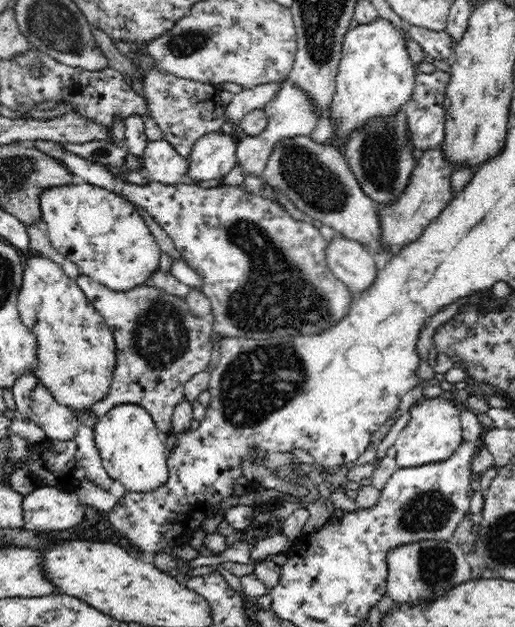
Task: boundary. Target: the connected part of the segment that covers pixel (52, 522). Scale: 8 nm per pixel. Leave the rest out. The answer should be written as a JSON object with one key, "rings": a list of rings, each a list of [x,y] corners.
{"rings":[[[36,486],[35,490],[23,496],[22,508],[24,508],[24,528],[44,533],[70,529],[84,521],[84,507],[80,504],[74,489]]]}

